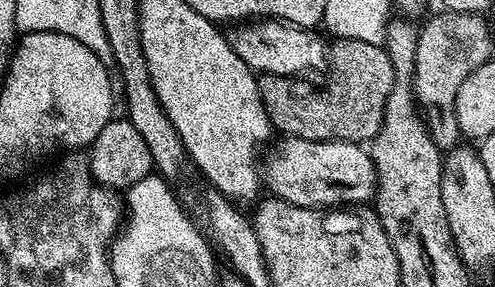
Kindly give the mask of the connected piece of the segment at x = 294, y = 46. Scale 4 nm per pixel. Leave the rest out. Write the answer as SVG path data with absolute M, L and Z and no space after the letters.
M252 20L247 24L235 27L236 35L230 41L234 52L242 56L242 60L257 75L273 74L274 76L308 76L311 70L325 69L326 46L316 35L317 31L303 26L292 26L279 20Z

